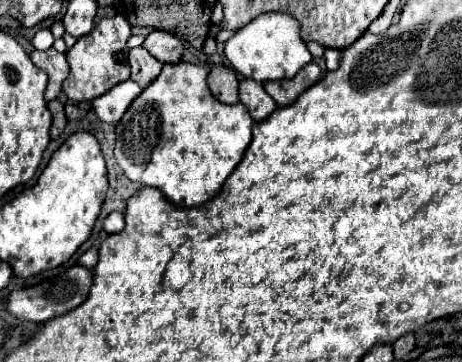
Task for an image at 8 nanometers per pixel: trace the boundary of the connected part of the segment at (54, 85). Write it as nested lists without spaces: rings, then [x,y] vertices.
[[[47,49],[47,51],[33,51],[31,61],[43,69],[49,75],[49,85],[45,91],[45,99],[51,101],[61,93],[61,85],[69,75],[69,63],[65,59],[65,53],[59,53],[57,49]]]

